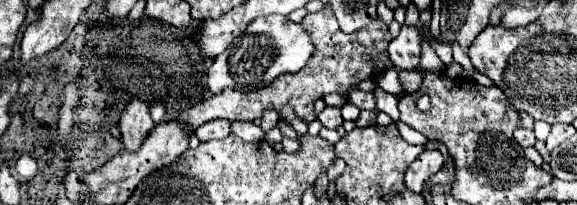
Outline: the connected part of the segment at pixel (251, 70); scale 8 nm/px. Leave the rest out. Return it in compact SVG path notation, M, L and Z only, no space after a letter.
M259 17L247 25L239 39L213 59L207 71L209 91L221 93L223 87L265 87L281 73L299 71L313 55L313 49L315 45L309 33L289 17Z

